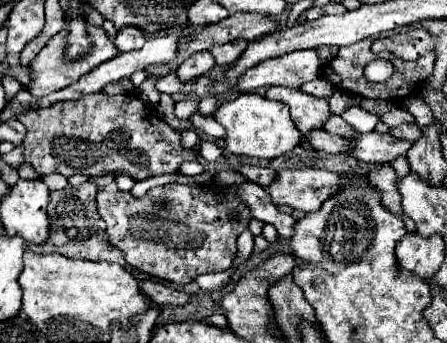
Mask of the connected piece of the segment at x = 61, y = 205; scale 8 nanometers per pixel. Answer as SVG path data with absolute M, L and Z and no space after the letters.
M83 183L81 189L75 189L67 185L65 189L51 191L51 203L47 207L49 213L49 239L41 245L27 245L33 253L61 253L71 259L85 259L85 261L109 261L119 263L125 267L123 253L119 249L113 249L107 243L105 237L105 223L101 221L97 209L95 209L95 195L97 185L95 183Z

